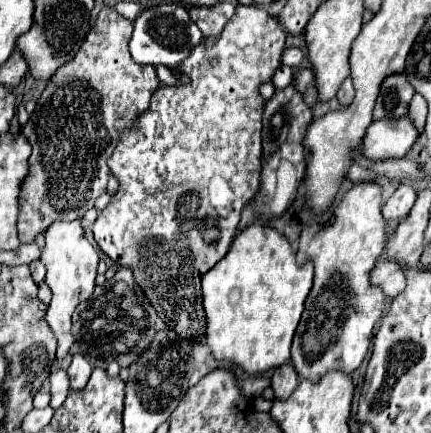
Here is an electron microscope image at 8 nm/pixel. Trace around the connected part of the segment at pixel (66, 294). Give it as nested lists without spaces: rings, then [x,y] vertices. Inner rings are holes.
[[[55,221],[47,231],[45,231],[47,245],[41,253],[41,263],[47,267],[47,285],[53,291],[53,299],[47,309],[47,325],[55,333],[59,345],[57,345],[57,359],[63,359],[69,353],[69,347],[73,345],[73,335],[71,335],[71,315],[75,307],[83,300],[89,299],[93,289],[95,289],[95,275],[97,275],[97,263],[99,255],[91,247],[91,243],[83,235],[83,227],[79,221]]]

